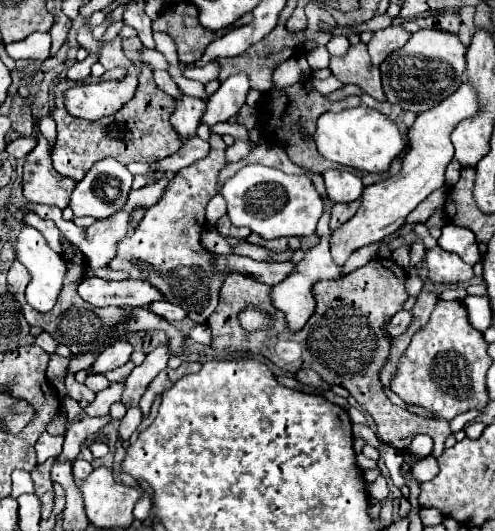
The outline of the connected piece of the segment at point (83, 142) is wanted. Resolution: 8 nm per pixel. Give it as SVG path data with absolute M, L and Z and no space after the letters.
M138 37L124 39L122 45L124 45L128 59L136 59L142 73L140 73L140 83L138 83L134 97L116 115L102 117L100 121L88 121L88 119L72 117L72 115L68 115L68 109L64 107L64 91L68 87L72 87L72 81L64 79L56 87L56 95L54 95L56 97L56 109L50 113L52 119L58 123L58 137L56 137L56 143L52 147L52 163L60 175L66 175L66 177L80 181L92 169L92 165L96 161L110 157L110 159L120 161L122 165L128 165L132 161L150 163L150 161L160 161L168 155L174 155L182 147L182 141L178 139L176 131L170 125L170 115L174 113L176 99L170 97L168 93L164 93L156 85L152 69L148 67L148 63L142 61L140 39Z

